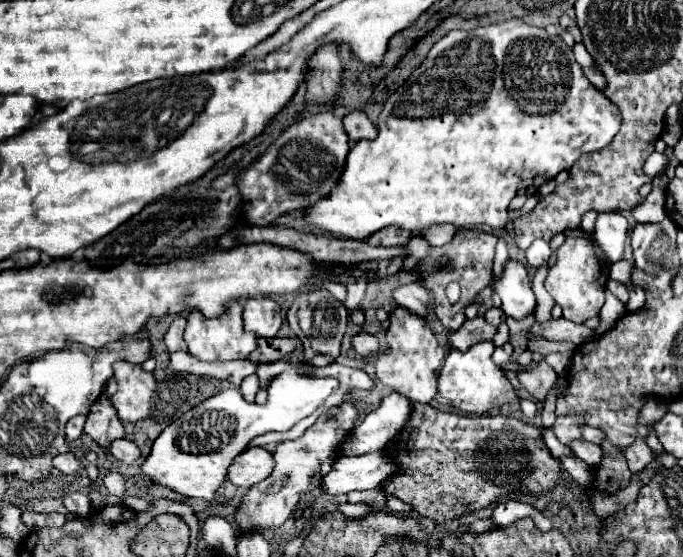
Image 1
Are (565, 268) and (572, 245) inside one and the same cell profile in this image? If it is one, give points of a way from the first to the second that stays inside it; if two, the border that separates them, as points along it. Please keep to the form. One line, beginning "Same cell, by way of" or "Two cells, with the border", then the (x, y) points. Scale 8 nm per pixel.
Same cell, by way of (568, 256)

